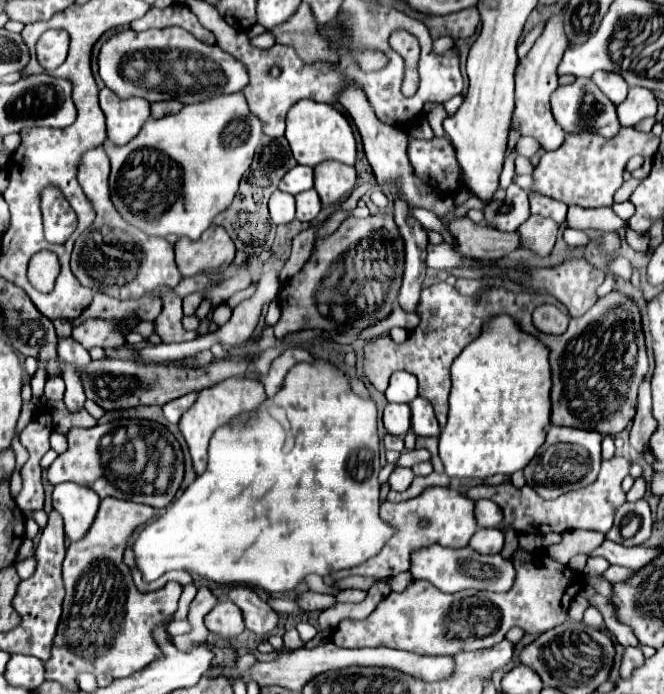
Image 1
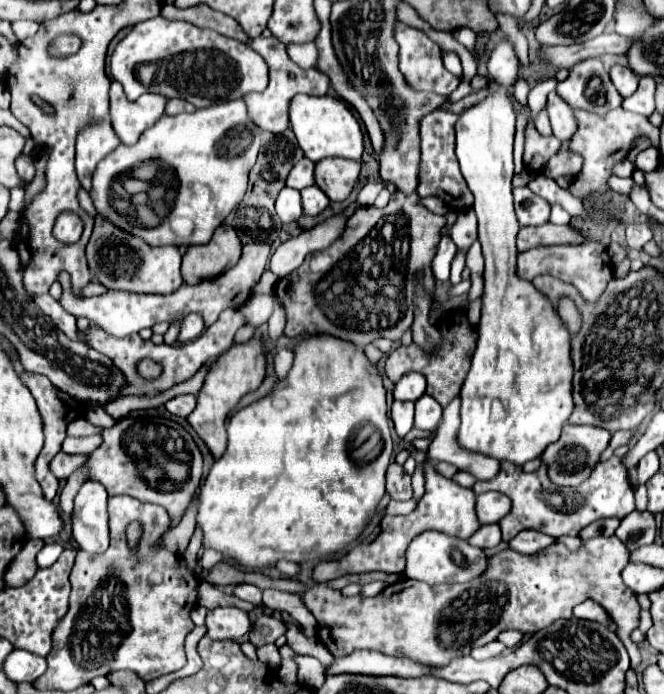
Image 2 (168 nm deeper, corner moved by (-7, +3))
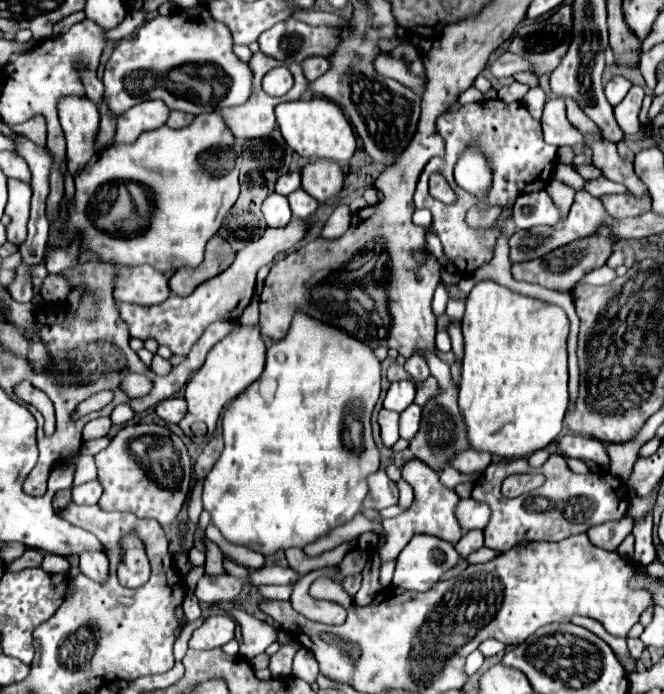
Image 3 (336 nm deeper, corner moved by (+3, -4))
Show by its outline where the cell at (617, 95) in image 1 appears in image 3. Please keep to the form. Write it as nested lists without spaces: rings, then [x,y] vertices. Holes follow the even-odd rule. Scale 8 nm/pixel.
[[[623,76],[611,78],[611,80],[607,82],[607,86],[605,86],[605,96],[607,96],[609,104],[611,104],[611,106],[617,106],[617,104],[627,96],[629,88],[631,88],[631,82],[629,82],[627,78],[623,78]]]

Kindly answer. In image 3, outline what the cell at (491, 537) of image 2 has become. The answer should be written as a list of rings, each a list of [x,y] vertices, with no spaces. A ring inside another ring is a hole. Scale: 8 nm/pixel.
[[[469,530],[465,532],[465,536],[461,536],[461,540],[455,544],[455,550],[459,552],[461,558],[469,556],[471,552],[479,550],[483,546],[483,530]]]

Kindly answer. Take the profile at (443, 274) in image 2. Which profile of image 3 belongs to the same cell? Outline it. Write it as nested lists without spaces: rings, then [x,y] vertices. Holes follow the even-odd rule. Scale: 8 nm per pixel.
[[[439,284],[439,288],[435,290],[435,298],[433,298],[433,314],[435,314],[435,316],[445,314],[445,306],[447,306],[447,292],[445,292],[445,288]]]

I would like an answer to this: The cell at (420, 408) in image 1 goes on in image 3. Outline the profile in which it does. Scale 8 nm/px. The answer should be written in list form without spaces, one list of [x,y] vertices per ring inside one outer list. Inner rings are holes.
[[[411,404],[409,408],[405,408],[399,420],[399,436],[405,440],[411,440],[419,430],[419,420],[421,420],[421,408],[417,404]]]

